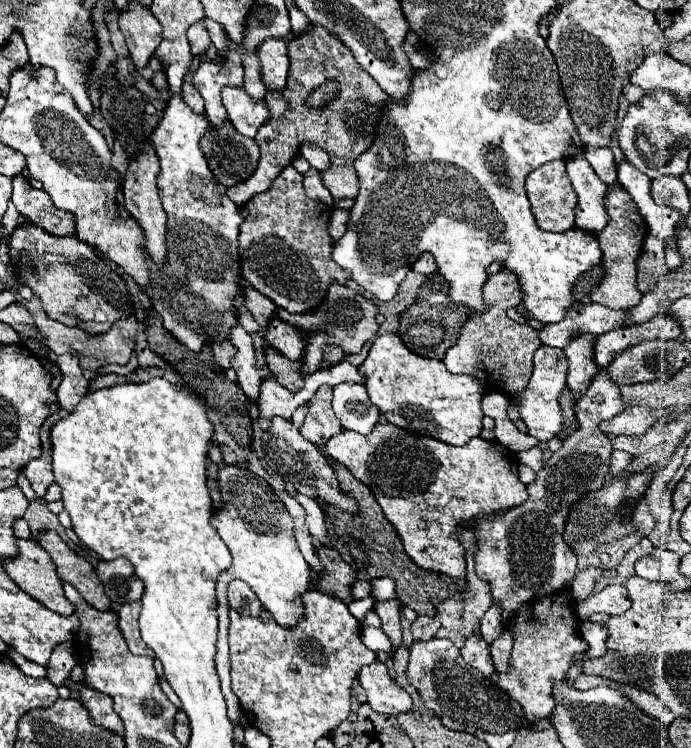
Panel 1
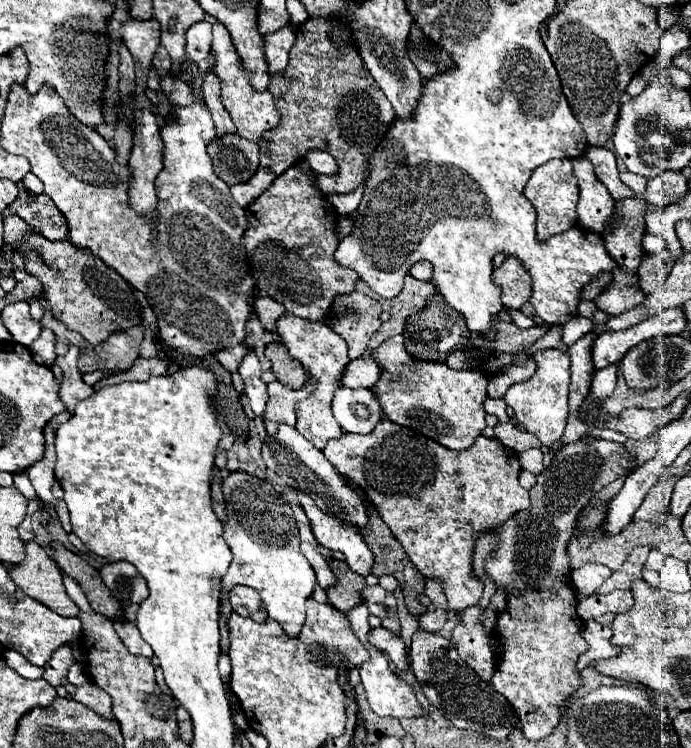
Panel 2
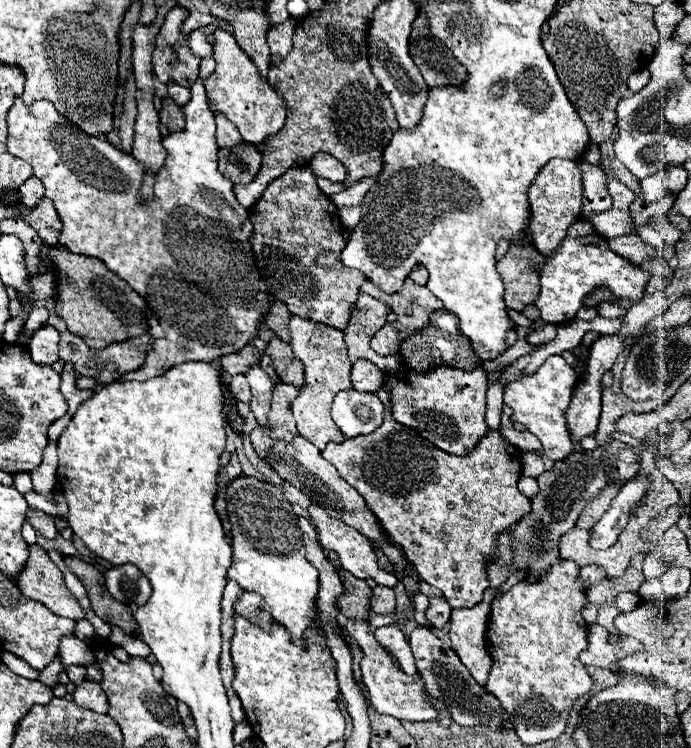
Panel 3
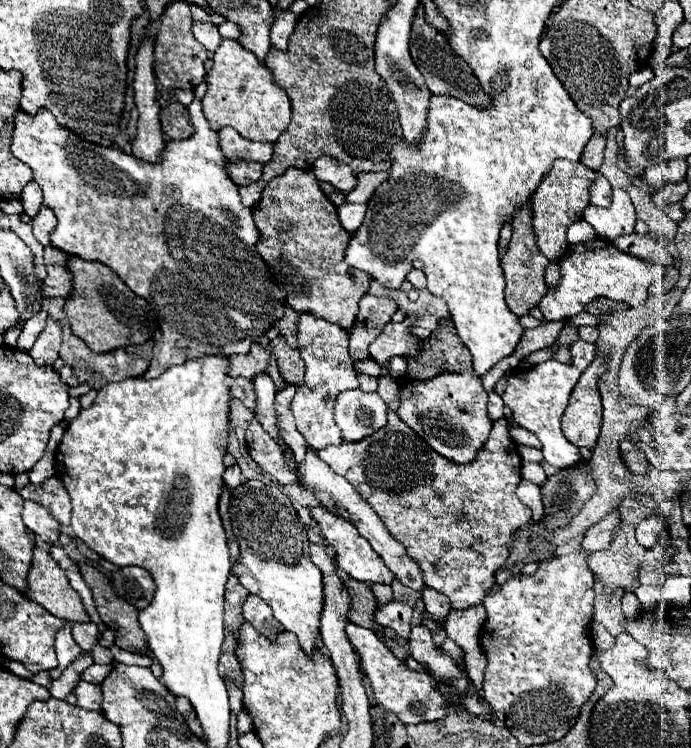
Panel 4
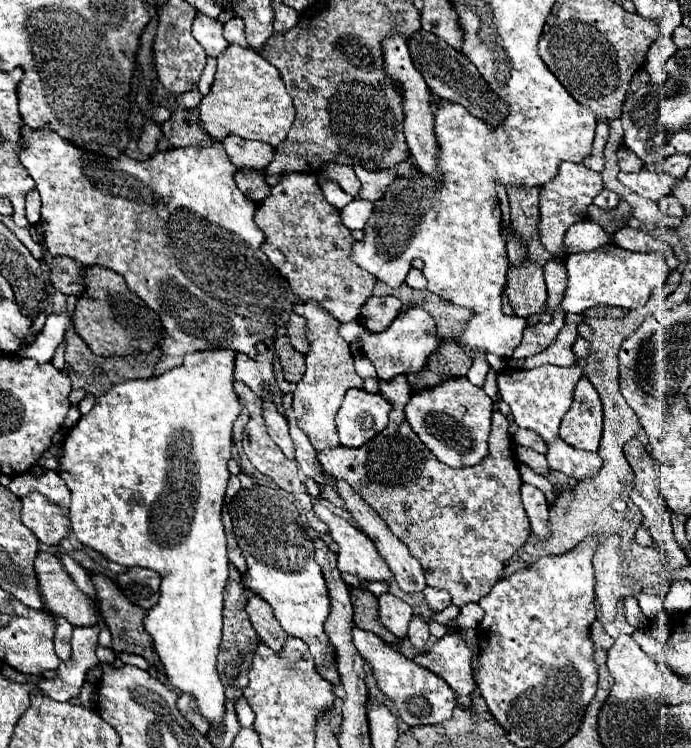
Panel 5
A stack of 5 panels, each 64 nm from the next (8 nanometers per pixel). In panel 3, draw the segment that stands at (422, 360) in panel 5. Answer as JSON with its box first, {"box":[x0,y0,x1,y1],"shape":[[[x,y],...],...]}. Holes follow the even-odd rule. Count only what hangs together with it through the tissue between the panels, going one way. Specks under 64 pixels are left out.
{"box":[370,324,402,355],"shape":[[[386,324],[370,342],[371,348],[380,355],[391,355],[400,350],[400,342],[402,338],[398,336],[398,332]]]}

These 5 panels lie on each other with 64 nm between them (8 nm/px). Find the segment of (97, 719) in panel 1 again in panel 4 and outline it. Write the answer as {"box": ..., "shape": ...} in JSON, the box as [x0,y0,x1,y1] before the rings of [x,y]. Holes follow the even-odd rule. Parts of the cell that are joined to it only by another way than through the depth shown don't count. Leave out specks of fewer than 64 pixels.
{"box":[74,680,102,712],"shape":[[[80,680],[80,684],[74,690],[76,698],[78,698],[78,706],[84,710],[98,710],[100,712],[100,704],[102,704],[102,690],[98,684],[90,684]]]}

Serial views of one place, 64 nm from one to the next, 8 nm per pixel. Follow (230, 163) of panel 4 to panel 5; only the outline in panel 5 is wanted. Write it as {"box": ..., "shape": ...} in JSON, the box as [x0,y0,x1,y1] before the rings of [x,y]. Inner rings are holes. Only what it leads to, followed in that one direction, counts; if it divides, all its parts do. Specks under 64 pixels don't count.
{"box":[234,168,270,204],"shape":[[[240,168],[236,172],[234,180],[242,192],[250,192],[250,196],[256,204],[260,204],[270,192],[270,186],[266,184],[262,172],[256,172],[254,168]]]}

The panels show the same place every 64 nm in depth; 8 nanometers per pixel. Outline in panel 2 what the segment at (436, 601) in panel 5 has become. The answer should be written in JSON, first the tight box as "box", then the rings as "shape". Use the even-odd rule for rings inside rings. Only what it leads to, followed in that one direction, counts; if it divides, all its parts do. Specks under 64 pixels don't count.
{"box":[418,606,446,634],"shape":[[[430,606],[428,612],[418,618],[418,624],[420,624],[418,630],[422,630],[422,632],[432,632],[432,634],[434,634],[434,632],[438,632],[438,630],[446,624],[446,612],[440,610],[440,608]]]}

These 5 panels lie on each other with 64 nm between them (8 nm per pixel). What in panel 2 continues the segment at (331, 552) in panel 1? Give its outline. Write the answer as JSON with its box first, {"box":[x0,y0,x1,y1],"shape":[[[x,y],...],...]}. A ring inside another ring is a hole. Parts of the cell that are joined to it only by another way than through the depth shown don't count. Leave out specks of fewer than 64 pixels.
{"box":[326,558,366,612],"shape":[[[328,558],[328,566],[330,570],[334,572],[336,576],[336,584],[332,588],[326,590],[326,596],[328,596],[328,602],[342,610],[342,612],[348,612],[350,608],[354,608],[356,604],[362,602],[362,596],[360,592],[364,590],[366,582],[360,574],[352,572],[348,568],[348,564],[344,564],[342,560],[336,560],[336,558]]]}

